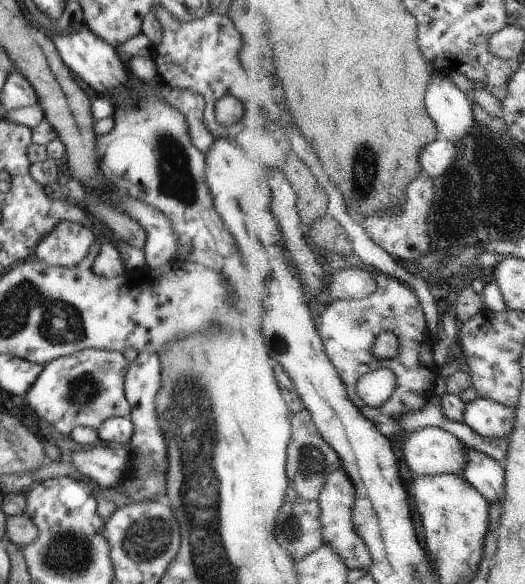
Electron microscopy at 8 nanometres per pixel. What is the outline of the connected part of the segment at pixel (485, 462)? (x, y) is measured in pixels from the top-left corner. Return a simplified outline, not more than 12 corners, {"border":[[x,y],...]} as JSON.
{"border":[[469,446],[461,476],[491,503],[507,493],[505,467]]}

